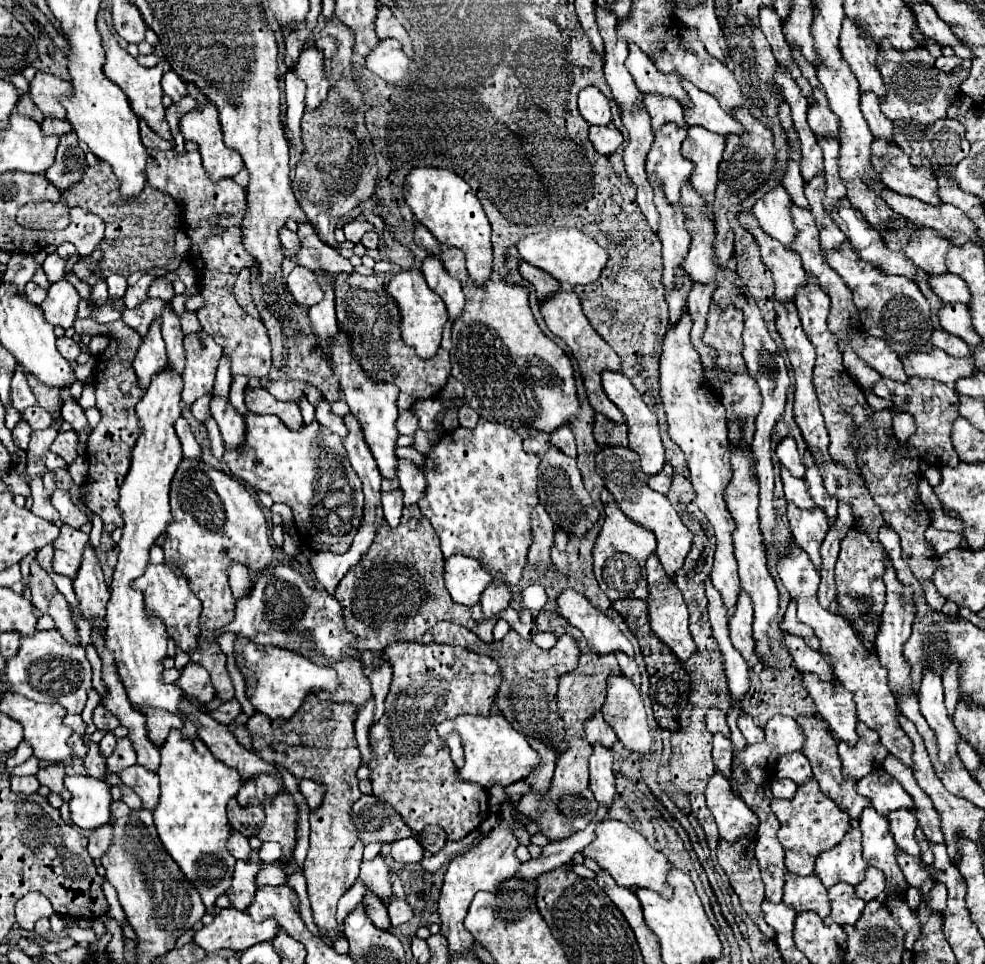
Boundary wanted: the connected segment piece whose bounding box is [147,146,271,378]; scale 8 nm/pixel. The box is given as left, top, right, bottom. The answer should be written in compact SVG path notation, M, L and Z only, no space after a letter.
M149 148L147 154L155 160L155 164L149 166L147 170L147 178L149 178L149 184L155 186L157 190L169 194L177 206L181 208L181 226L183 226L183 232L191 238L191 262L197 270L197 276L201 280L201 296L205 300L205 306L197 310L197 316L199 316L199 322L203 326L203 330L207 330L207 334L211 334L215 338L215 342L219 346L223 346L225 354L229 356L231 360L231 376L247 376L247 378L265 378L269 374L269 366L271 366L271 346L269 346L269 336L267 336L267 330L263 326L261 320L255 320L251 318L235 300L233 296L233 284L237 280L237 274L249 266L249 264L255 264L255 258L243 248L243 218L247 214L247 198L245 198L245 190L241 186L237 186L231 178L227 180L221 180L221 182L211 182L209 176L205 174L203 166L201 166L201 156L199 156L199 150L193 150L193 152L185 152L185 154L179 154L173 148L169 150L153 150Z

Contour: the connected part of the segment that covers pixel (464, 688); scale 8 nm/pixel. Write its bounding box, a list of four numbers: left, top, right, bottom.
[369,642,501,840]

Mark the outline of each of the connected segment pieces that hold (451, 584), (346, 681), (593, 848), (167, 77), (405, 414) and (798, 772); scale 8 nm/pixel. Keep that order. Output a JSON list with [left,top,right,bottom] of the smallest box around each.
[[445,556,495,604],[315,658,371,710],[581,820,671,898],[161,70,187,102],[396,410,419,434],[775,752,811,784]]

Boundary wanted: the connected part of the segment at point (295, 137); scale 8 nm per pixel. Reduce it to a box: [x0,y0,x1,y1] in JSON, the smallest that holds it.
[285,70,305,164]

